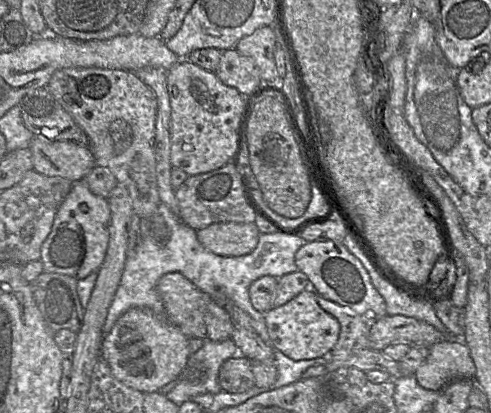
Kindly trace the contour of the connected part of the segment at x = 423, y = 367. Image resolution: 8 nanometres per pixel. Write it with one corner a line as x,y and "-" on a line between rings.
464,335
449,337
428,348
427,357
414,373
420,386
435,391
443,389
455,380
474,379
475,365
470,356
470,351
464,343

